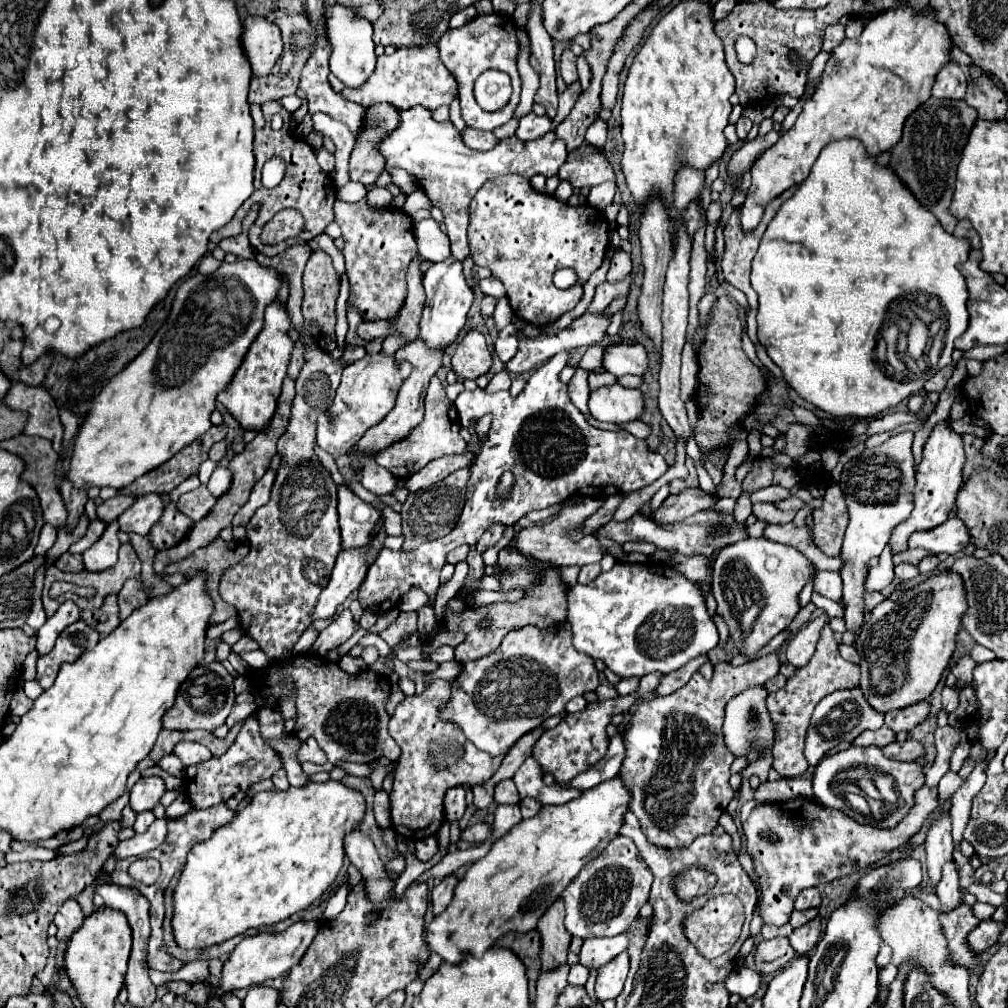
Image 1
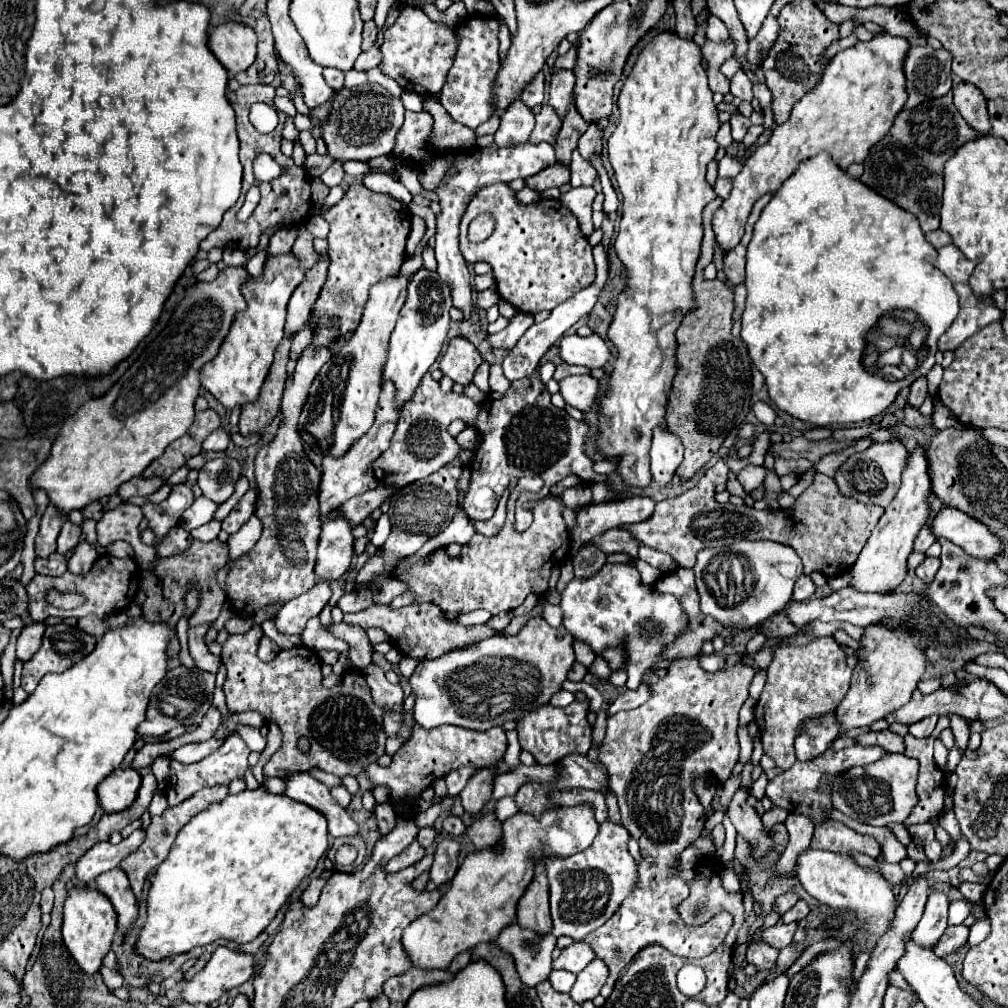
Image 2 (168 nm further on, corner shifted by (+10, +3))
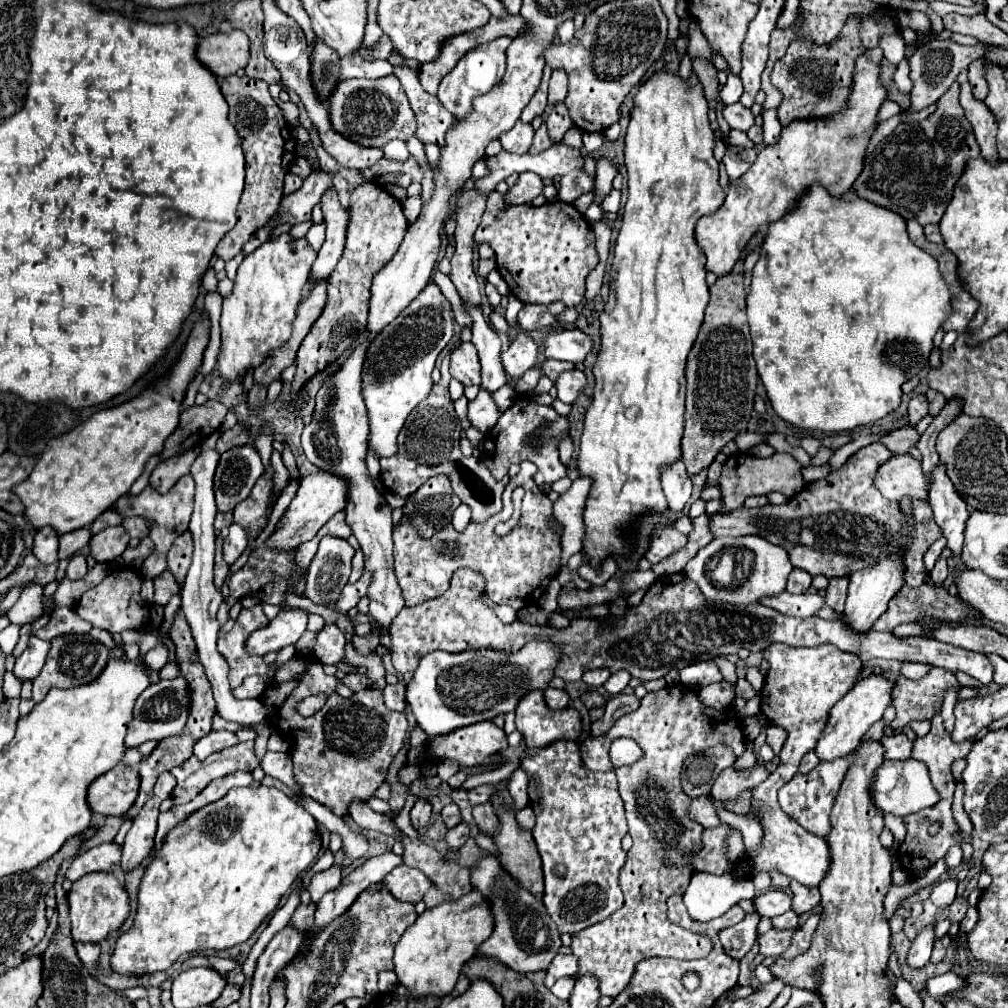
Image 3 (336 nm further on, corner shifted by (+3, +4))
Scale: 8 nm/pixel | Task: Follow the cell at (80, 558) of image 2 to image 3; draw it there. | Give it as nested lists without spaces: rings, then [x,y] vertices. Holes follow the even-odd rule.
[[[73,555],[71,563],[67,565],[65,569],[65,577],[71,579],[71,581],[77,581],[77,579],[83,579],[87,573],[87,563],[85,563],[85,555]]]

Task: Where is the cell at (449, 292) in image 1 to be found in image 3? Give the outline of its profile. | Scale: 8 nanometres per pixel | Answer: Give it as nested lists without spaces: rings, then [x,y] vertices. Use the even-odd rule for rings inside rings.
[[[429,283],[419,297],[375,337],[367,349],[367,357],[363,363],[363,401],[367,405],[367,419],[369,419],[369,441],[367,447],[369,451],[375,453],[375,457],[391,457],[397,453],[397,435],[401,427],[405,425],[409,413],[429,395],[433,381],[431,381],[431,371],[435,367],[437,355],[443,351],[443,347],[451,341],[453,337],[453,315],[451,315],[451,305],[443,297],[437,285]]]

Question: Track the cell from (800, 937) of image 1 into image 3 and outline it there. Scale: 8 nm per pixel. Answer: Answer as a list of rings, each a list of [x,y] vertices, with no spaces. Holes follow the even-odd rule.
[[[771,929],[763,935],[757,937],[759,943],[759,953],[765,957],[779,957],[787,947],[789,947],[789,939],[793,935],[793,929]]]

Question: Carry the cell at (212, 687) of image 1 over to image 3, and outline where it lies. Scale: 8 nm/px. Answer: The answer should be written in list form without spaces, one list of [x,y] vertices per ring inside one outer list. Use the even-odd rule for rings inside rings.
[[[177,677],[173,681],[159,681],[145,689],[145,693],[139,695],[133,709],[131,725],[127,727],[125,745],[127,747],[139,747],[145,741],[161,741],[171,735],[179,735],[185,727],[187,715],[191,709],[191,699],[187,691],[187,683],[183,677]]]

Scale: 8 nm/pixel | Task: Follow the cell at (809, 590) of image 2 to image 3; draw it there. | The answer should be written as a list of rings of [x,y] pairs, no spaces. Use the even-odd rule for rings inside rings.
[[[793,569],[787,581],[787,591],[789,593],[805,593],[811,587],[811,575],[803,573],[803,569]]]

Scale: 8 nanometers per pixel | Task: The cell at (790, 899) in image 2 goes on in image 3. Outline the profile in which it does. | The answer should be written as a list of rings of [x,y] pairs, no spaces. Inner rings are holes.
[[[769,889],[767,893],[757,895],[753,899],[753,905],[761,917],[775,917],[775,915],[781,915],[791,909],[791,897],[785,891]]]

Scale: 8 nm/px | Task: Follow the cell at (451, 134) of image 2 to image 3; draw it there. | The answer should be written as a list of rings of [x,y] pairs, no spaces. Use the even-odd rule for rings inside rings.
[[[407,65],[403,67],[393,67],[395,77],[399,77],[411,109],[417,115],[417,137],[419,141],[429,141],[435,145],[443,145],[445,139],[445,131],[447,127],[451,127],[455,123],[455,117],[451,113],[447,113],[447,109],[443,109],[443,105],[439,103],[437,97],[423,93],[423,87],[419,85],[419,73],[409,69]]]

